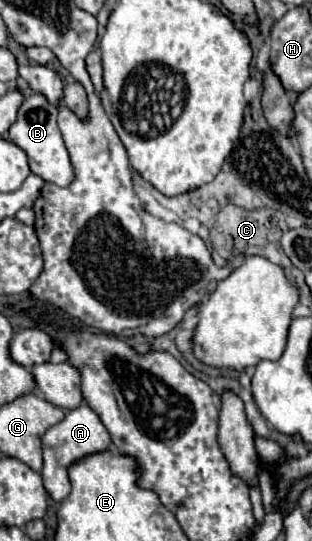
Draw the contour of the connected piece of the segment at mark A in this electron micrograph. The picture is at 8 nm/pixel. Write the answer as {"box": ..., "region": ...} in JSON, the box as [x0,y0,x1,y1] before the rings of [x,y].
{"box":[42,404,112,502],"region":[[[80,404],[78,408],[70,410],[62,422],[48,428],[48,432],[42,436],[42,448],[44,448],[44,458],[46,458],[46,474],[42,468],[42,478],[44,478],[46,492],[56,502],[66,500],[66,496],[70,494],[70,480],[68,480],[70,464],[84,460],[86,456],[110,450],[110,446],[112,446],[110,434],[106,432],[98,414],[88,404]]]}

